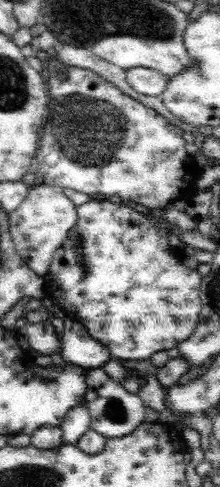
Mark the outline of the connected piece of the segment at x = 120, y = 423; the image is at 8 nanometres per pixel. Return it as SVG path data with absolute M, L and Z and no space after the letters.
M102 368L85 371L84 403L90 417L90 428L106 439L121 438L135 431L144 422L145 404L139 394L129 393L123 384L115 381Z

